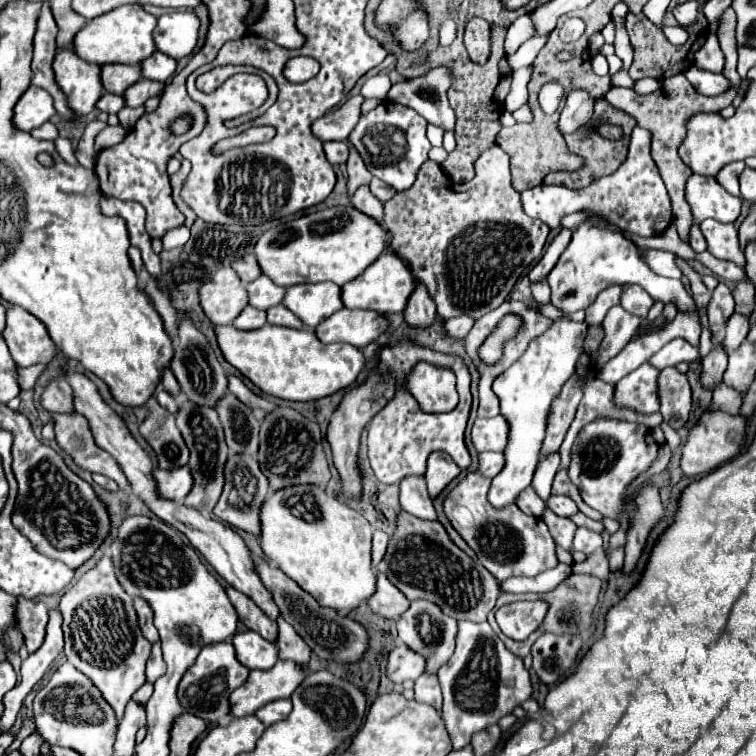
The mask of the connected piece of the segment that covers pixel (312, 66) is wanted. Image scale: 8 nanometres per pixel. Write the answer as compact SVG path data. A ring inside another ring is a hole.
M293 57L287 61L283 75L291 81L291 83L303 83L311 77L315 77L319 73L319 63L311 57Z

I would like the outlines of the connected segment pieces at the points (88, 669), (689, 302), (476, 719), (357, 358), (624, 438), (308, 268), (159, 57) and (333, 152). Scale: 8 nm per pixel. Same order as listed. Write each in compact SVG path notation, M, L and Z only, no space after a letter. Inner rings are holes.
M103 555L93 569L89 569L73 587L69 587L65 591L65 595L61 597L61 603L59 603L59 611L63 615L67 661L71 661L73 667L77 667L83 675L87 675L93 681L93 685L101 691L103 699L113 707L117 719L121 719L131 695L145 683L145 663L151 655L151 643L143 637L143 633L137 625L133 601L119 585L119 581L113 573L113 563L111 563L109 555Z
M585 223L575 229L569 247L563 251L557 265L547 275L547 283L551 287L551 303L565 315L575 313L579 309L587 309L603 289L611 285L629 285L629 283L641 285L657 301L667 303L675 299L677 309L697 311L693 299L687 295L679 279L667 279L655 275L642 259L639 259L639 249L629 239L625 239L619 233L599 229L595 227L595 223Z
M459 621L457 631L457 647L453 657L439 669L439 685L443 689L443 721L449 733L449 739L453 743L453 749L461 749L469 745L471 735L497 723L503 715L511 713L517 705L521 705L525 699L531 697L531 681L529 671L523 667L523 659L517 655L511 655L507 651L505 643L495 635L489 623L473 623L473 621Z
M233 325L215 327L223 357L263 393L287 401L315 401L349 387L363 369L363 353L347 343L325 345L315 337L315 329L285 329L263 325L261 329L241 331Z
M597 419L579 431L571 449L569 477L579 487L581 497L587 505L597 509L601 515L615 519L621 511L621 499L627 485L645 471L657 457L659 445L647 441L649 429L639 423L619 419Z
M349 205L329 207L267 229L255 243L255 257L261 273L279 287L319 283L309 279L327 279L335 285L345 285L361 275L383 253L387 241L387 231L371 217Z
M155 51L155 55L143 59L141 63L141 77L145 79L155 79L155 81L167 81L173 73L175 73L175 59L171 59L169 55Z
M329 141L323 143L327 161L331 161L333 165L345 165L347 163L347 143L343 141Z

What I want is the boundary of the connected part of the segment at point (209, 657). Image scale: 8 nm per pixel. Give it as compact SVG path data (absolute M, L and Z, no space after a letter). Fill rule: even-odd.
M221 641L215 645L207 645L203 647L203 651L197 655L195 663L185 671L181 683L179 683L179 703L183 705L185 711L215 723L219 717L229 715L229 693L233 689L237 689L243 679L247 679L249 669L243 667L237 659L235 659L235 649L231 643Z

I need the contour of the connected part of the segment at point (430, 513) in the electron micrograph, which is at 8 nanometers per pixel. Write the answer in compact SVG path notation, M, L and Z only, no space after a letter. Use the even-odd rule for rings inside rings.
M423 477L403 479L399 501L407 513L411 513L419 519L435 519L437 521L437 513L435 513L431 497L427 495L427 485L425 485Z

